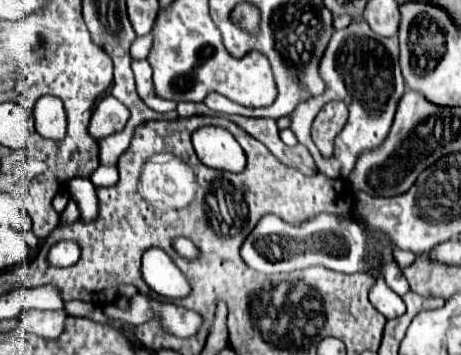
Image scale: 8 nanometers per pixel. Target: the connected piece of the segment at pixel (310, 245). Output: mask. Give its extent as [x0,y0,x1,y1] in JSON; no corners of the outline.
[241,213,405,319]

